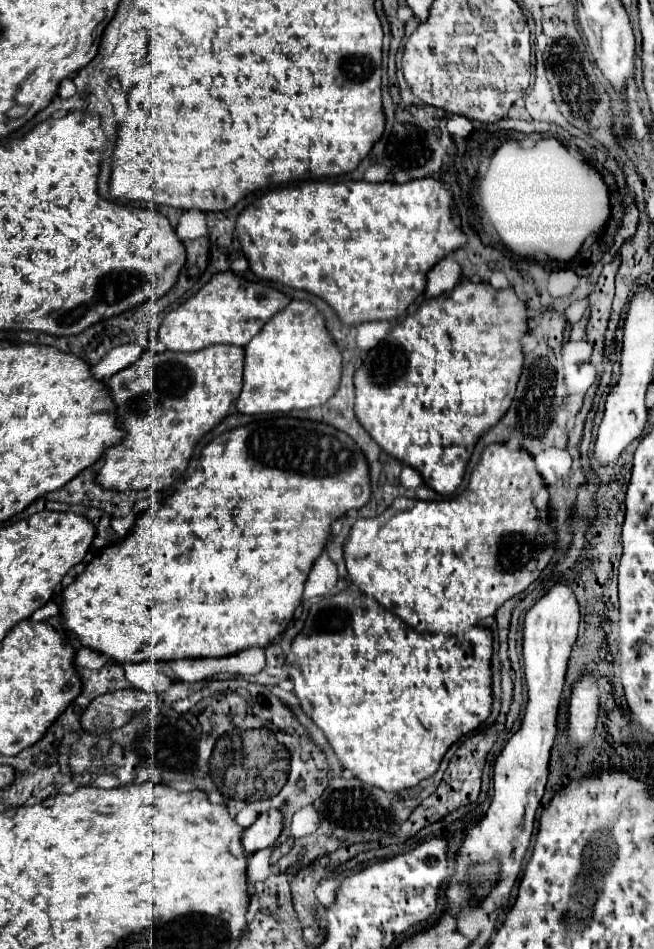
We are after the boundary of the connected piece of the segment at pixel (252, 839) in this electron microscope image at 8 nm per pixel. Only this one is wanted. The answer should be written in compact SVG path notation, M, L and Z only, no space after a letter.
M266 810L258 816L258 820L244 830L242 844L248 854L258 852L262 848L274 846L278 836L282 834L282 812L280 810Z

